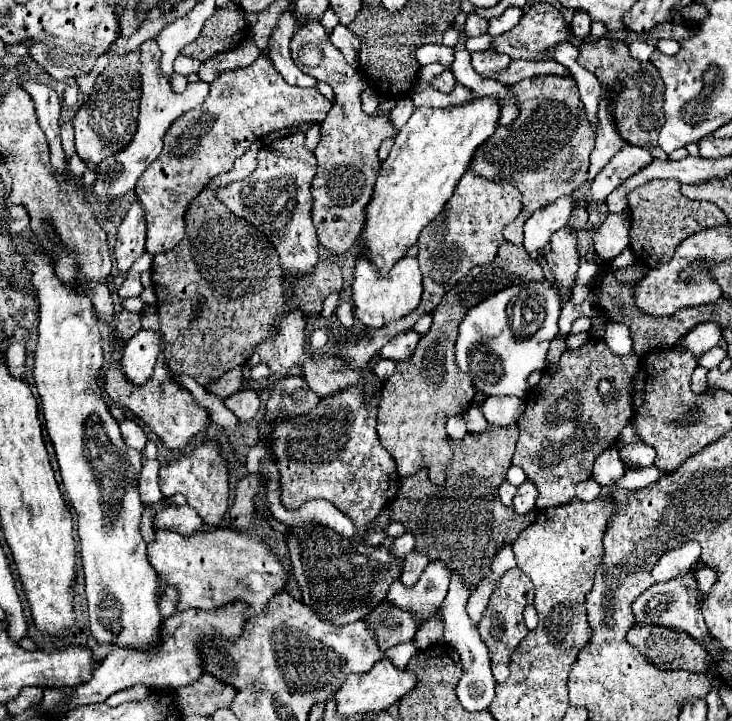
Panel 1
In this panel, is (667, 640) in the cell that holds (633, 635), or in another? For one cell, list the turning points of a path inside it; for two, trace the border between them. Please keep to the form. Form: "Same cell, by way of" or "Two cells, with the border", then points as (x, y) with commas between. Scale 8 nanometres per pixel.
Same cell, by way of (650, 652)

